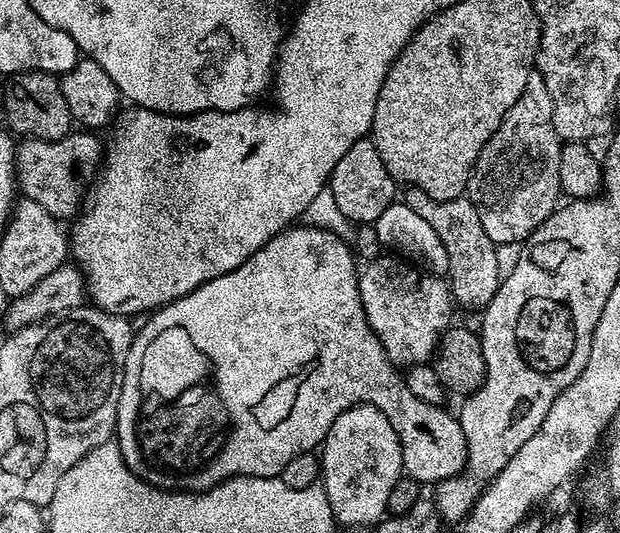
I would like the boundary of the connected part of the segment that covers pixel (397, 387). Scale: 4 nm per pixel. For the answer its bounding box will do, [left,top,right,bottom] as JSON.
[113,225,467,491]

